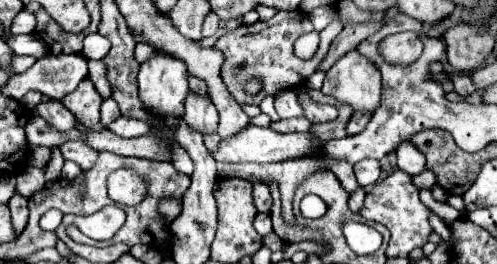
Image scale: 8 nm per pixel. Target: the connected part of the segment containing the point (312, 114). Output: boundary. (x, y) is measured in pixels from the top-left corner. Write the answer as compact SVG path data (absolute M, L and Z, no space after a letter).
M301 92L297 98L299 98L299 104L305 110L305 118L311 120L313 124L329 122L329 120L335 120L337 118L337 108L327 106L327 104L317 104L317 102L309 100L309 96L305 92Z

